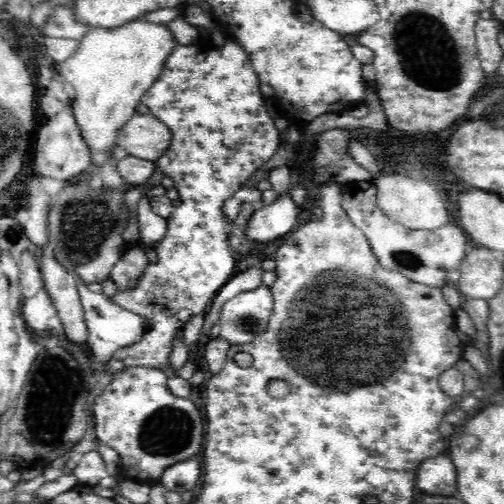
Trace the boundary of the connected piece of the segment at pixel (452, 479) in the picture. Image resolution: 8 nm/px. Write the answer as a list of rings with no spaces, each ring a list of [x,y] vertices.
[[[448,454],[424,460],[417,471],[416,487],[434,496],[452,496],[457,490],[457,471]]]

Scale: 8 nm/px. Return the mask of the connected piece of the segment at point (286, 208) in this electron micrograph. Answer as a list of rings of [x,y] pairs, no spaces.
[[[290,192],[282,193],[270,205],[258,205],[257,211],[252,215],[245,235],[250,240],[270,242],[277,238],[285,238],[291,230],[296,228],[297,213],[300,208],[295,204]]]

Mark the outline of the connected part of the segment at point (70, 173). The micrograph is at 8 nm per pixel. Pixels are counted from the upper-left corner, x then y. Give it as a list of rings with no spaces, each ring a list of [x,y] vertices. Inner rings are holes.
[[[66,104],[44,126],[38,127],[38,144],[36,144],[36,168],[38,168],[38,174],[51,176],[66,182],[80,174],[80,172],[84,172],[92,162],[92,154],[90,154],[88,143],[82,139],[80,127],[76,123],[70,104]]]

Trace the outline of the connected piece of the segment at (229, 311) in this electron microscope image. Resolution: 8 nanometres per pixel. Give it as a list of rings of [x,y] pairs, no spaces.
[[[264,284],[230,298],[220,310],[220,338],[232,345],[252,342],[266,330],[273,304],[272,291]]]

